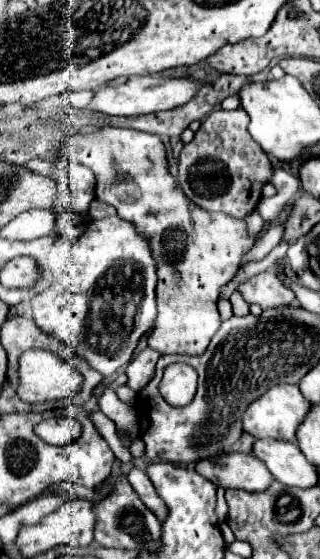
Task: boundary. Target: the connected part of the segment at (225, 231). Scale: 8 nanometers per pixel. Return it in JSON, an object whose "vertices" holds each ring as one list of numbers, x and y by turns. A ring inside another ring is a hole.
{"vertices":[[104,126,98,130,86,130,86,134,74,134,66,138,60,150,72,162,92,170,96,176,96,198,100,202,112,204,118,210,120,218,134,222,136,228,150,240,150,246,158,260,158,318,154,330,148,336,148,346,158,350,160,354,202,354,222,324,220,312,216,308,220,286,228,284,236,276,244,254,254,244,254,238,246,234,244,220,236,220,224,212,208,212,190,202,170,176,164,144,156,134,140,132,134,128]]}

